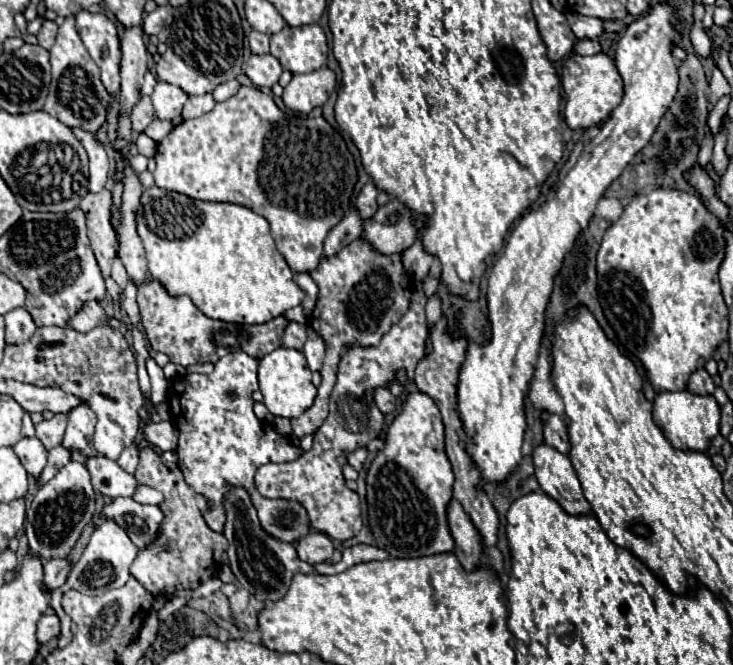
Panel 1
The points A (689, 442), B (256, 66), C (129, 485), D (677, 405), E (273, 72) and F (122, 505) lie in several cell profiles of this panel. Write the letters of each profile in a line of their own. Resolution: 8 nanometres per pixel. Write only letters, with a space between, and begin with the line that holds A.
A D
B E
C
F

